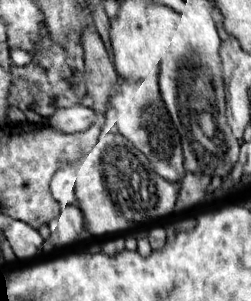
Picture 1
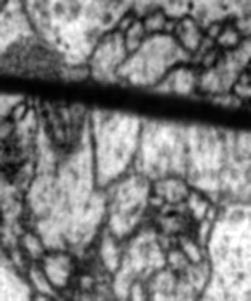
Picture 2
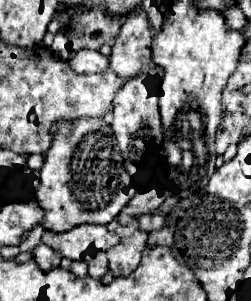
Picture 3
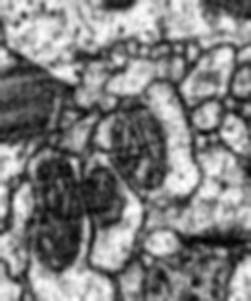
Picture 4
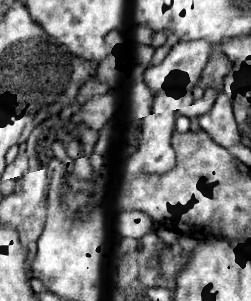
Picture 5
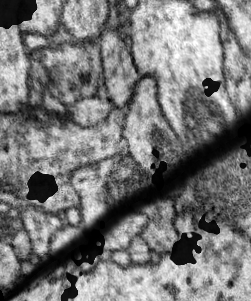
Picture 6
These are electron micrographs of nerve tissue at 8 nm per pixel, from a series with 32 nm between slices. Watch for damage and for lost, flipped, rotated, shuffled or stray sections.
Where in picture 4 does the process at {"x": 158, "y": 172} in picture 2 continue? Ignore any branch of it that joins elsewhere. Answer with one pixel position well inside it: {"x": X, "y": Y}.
{"x": 231, "y": 204}

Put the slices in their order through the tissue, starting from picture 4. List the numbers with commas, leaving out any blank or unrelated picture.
4, 1, 5, 6, 3, 2

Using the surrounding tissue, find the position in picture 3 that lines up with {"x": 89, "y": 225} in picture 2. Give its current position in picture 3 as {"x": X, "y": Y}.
{"x": 170, "y": 42}

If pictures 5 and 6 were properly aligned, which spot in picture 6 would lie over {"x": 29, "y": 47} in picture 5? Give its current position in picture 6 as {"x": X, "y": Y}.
{"x": 240, "y": 209}

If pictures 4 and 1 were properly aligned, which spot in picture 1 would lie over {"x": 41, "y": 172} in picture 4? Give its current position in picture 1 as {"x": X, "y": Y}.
{"x": 223, "y": 147}

